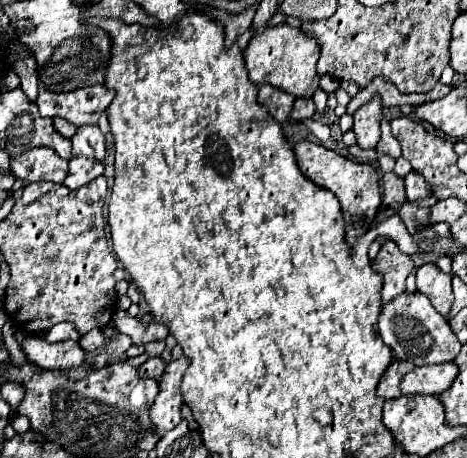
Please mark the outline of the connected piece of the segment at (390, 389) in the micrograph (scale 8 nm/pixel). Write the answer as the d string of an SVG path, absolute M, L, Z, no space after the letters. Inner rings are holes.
M393 359L393 363L385 369L385 373L379 379L377 385L377 395L383 399L395 399L401 395L399 383L405 377L405 373L409 373L415 365L411 365L409 361L401 361L401 359Z

